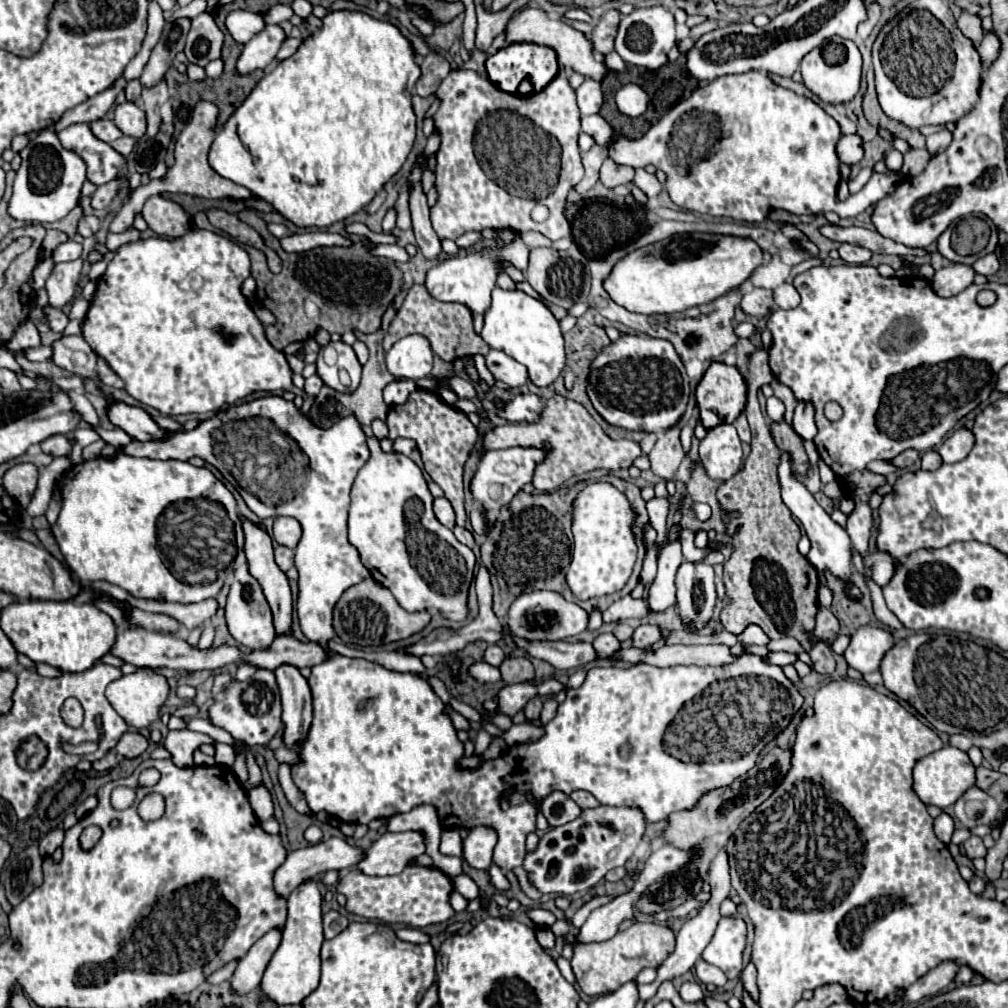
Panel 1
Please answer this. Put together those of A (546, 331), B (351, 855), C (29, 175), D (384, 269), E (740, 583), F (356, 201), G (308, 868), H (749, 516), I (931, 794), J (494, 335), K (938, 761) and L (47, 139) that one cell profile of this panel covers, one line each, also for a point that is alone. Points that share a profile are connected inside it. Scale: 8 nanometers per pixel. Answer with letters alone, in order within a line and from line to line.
A J
B G
C L
D
E H
F
I K

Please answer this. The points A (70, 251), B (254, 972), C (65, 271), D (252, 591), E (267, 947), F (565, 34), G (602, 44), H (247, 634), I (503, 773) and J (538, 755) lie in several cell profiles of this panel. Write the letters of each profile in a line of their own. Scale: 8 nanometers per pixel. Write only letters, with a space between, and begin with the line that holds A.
A
B E
C
D H
F
G
I J

